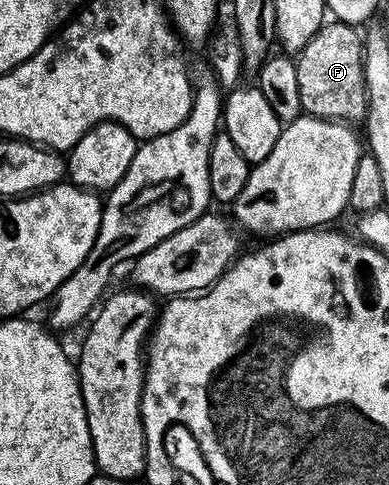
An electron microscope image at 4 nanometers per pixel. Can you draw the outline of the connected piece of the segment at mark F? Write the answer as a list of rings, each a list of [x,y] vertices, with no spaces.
[[[337,19],[327,20],[308,39],[301,53],[296,57],[296,80],[300,83],[300,103],[303,114],[312,117],[324,117],[329,121],[362,123],[366,120],[366,84],[364,83],[364,37],[355,26],[345,25]]]

